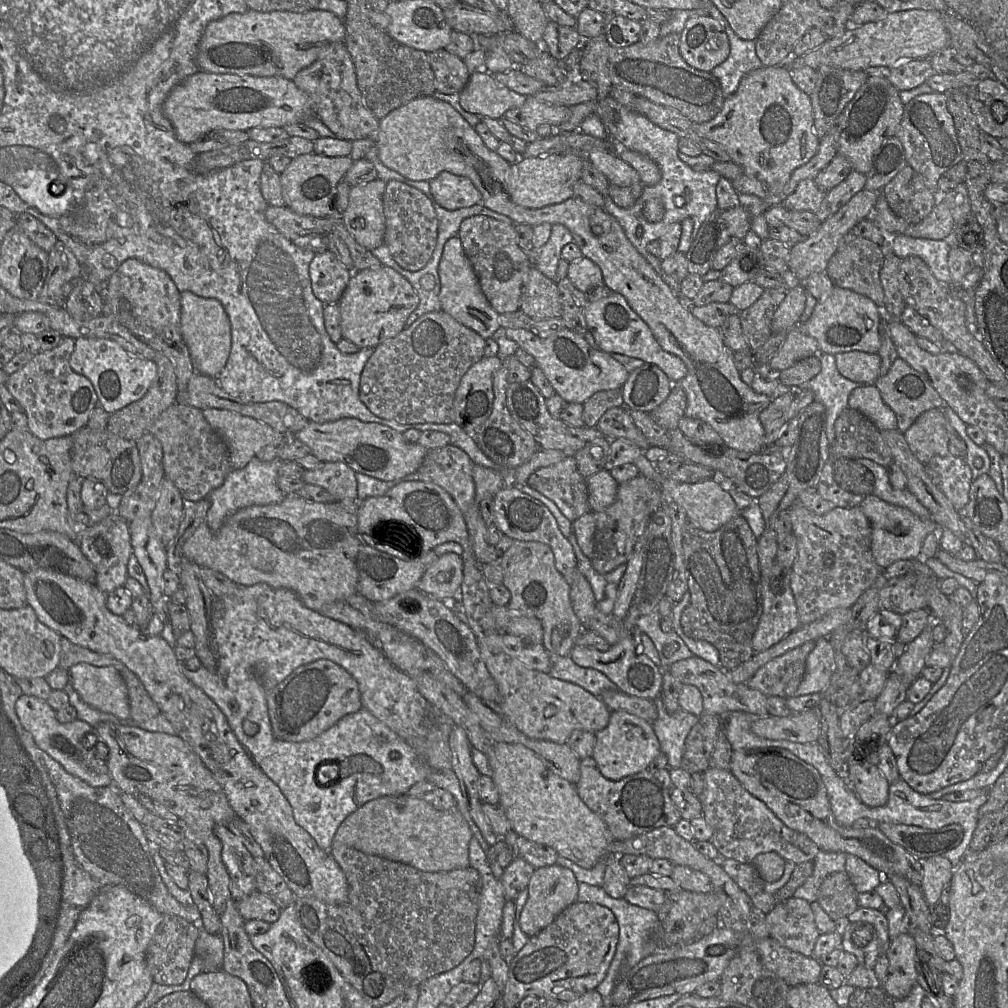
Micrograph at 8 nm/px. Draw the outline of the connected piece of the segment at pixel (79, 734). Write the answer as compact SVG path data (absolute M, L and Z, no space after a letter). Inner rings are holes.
M24 693L16 701L15 709L21 724L32 734L38 747L58 761L67 772L93 787L113 786L113 779L106 763L109 749L104 742L99 740L94 726L80 719L61 723L56 718L56 711L47 700ZM91 733L95 734L99 741L94 747L88 749L84 745L84 738Z

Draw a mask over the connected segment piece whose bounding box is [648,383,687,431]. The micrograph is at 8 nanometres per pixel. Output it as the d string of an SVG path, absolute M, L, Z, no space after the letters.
M674 383L667 399L648 414L658 425L670 431L678 428L678 422L685 414L686 405L684 390Z

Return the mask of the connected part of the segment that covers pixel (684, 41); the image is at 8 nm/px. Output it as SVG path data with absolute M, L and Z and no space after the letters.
M709 15L689 17L680 32L679 52L691 67L711 72L730 53L725 27Z

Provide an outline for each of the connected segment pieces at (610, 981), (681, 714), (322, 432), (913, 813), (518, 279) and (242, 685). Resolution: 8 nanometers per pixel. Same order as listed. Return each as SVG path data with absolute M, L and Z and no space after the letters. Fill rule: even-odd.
M579 883L579 891L576 902L586 902L595 903L601 906L605 906L610 909L616 917L619 925L619 942L617 945L615 956L610 964L607 975L604 980L598 985L596 990L601 994L605 1001L605 1006L607 1001L611 998L615 986L623 976L625 971L630 971L634 968L641 960L653 954L660 947L660 938L662 932L662 926L657 916L652 910L633 905L626 901L624 898L613 898L609 896L602 887L593 886L587 883Z
M660 697L654 703L658 715L651 725L659 740L661 752L667 757L668 769L681 768L685 739L700 717L682 709L669 713Z
M342 418L333 422L310 421L293 435L311 449L323 463L342 462L360 472L383 481L402 479L415 473L422 465L427 449L419 443L409 443L404 435L378 423L362 422L356 418Z
M902 778L890 784L889 789L895 791L894 795L888 796L888 801L880 810L860 810L862 814L871 818L873 824L892 823L903 825L914 825L922 828L936 830L950 824L959 824L964 830L962 842L956 848L942 854L946 857L954 867L956 867L964 858L969 850L969 845L972 841L973 833L978 822L978 810L987 802L988 794L984 793L972 800L951 802L944 799L932 799L928 794L921 794L913 790Z
M484 215L471 216L460 225L457 237L472 264L481 290L499 314L520 310L521 297L533 259L517 242L514 223L505 223Z
M266 583L251 586L237 584L231 594L215 597L211 605L209 622L218 654L216 670L210 671L202 665L196 671L190 671L180 661L179 670L221 710L239 743L260 769L279 787L290 803L295 822L315 840L319 848L330 851L333 838L341 823L365 803L383 796L408 795L409 789L414 784L427 781L451 793L455 798L456 807L467 821L473 836L487 853L491 846L470 815L454 771L432 769L406 741L407 738L417 735L417 729L433 707L419 693L413 677L392 665L379 647L363 632L307 608L291 590L273 588ZM320 659L338 664L353 676L358 684L362 708L344 716L314 739L288 742L275 738L268 714L267 690L282 682L296 668ZM245 721L258 726L255 735L249 736L245 733L243 729ZM355 756L370 758L380 766L381 771L372 773L364 769L349 769L346 776L338 775L337 761Z

